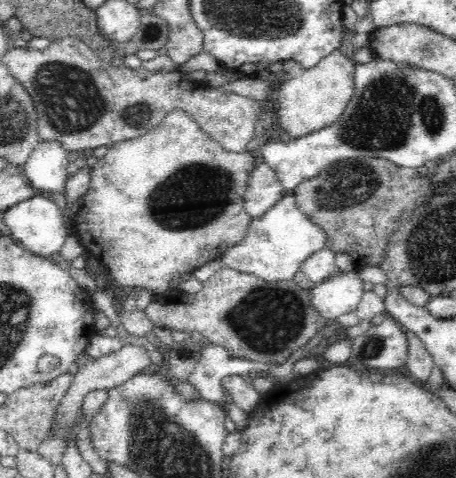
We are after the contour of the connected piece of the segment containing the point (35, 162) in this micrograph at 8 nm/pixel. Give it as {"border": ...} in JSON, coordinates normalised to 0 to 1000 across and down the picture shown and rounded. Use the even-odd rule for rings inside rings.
{"border":[[[125,295],[83,297],[64,333],[46,347],[70,395],[92,402],[138,404],[145,395],[147,345],[156,333]]]}

